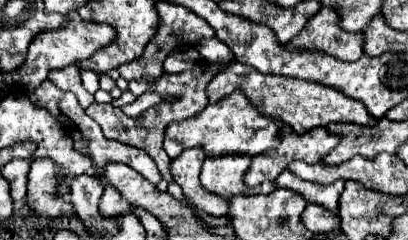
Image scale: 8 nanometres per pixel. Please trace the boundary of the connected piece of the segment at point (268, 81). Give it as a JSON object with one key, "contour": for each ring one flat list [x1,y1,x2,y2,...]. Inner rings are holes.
{"contour":[[234,62,232,66,218,72,210,80,206,94,208,100,216,104,226,94,232,94,236,88,242,88,244,94,250,98,250,102,260,108,260,112,278,116,282,122,290,124,296,130,296,134,306,134,308,130,316,126,326,126,330,122,354,122,362,126,370,126,378,122,378,118,370,118,370,114,366,114,366,106,362,106,362,102,354,102,352,98,346,98,346,94,338,94,338,90,330,90,330,86,318,86,318,82,302,82,300,78,278,78,278,76,262,74,254,70,254,66,246,66,240,62]]}

